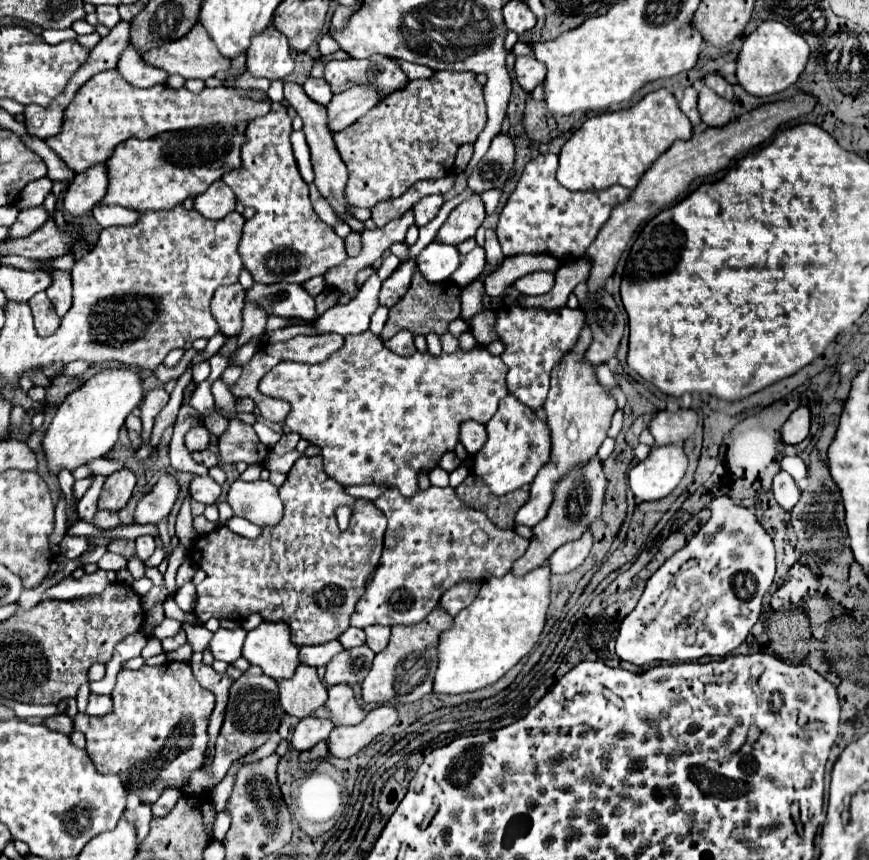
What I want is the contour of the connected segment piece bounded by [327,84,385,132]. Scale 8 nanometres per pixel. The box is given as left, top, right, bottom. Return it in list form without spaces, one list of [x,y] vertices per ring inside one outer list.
[[[357,84],[345,92],[335,94],[327,104],[331,132],[345,130],[357,118],[365,116],[371,108],[375,108],[383,98],[385,94],[381,94],[375,86],[363,86],[363,84]]]

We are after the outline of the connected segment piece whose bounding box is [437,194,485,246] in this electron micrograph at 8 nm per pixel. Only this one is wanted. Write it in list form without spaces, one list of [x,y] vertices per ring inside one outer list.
[[[473,194],[469,200],[461,202],[455,210],[451,210],[449,218],[437,232],[437,240],[441,244],[461,244],[463,240],[475,236],[477,228],[485,218],[485,208],[479,194]]]

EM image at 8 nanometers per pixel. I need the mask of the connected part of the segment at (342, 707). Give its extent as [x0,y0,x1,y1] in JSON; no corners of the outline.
[313,684,365,726]

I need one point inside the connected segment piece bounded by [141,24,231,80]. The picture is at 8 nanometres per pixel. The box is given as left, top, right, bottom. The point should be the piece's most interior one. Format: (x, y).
(194, 56)

